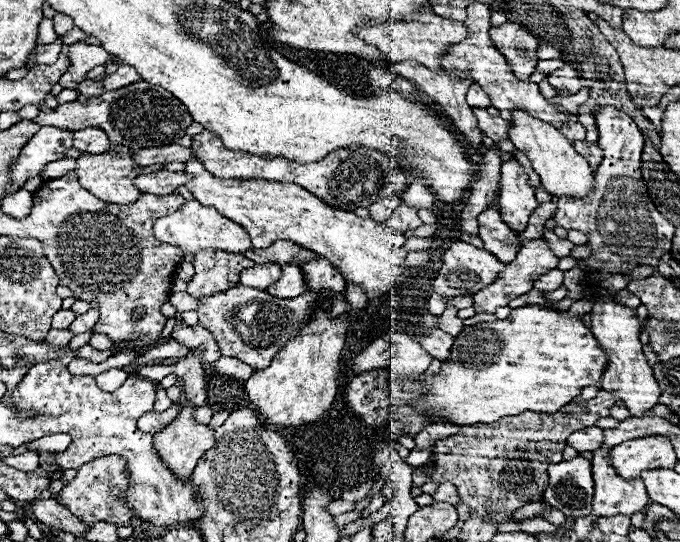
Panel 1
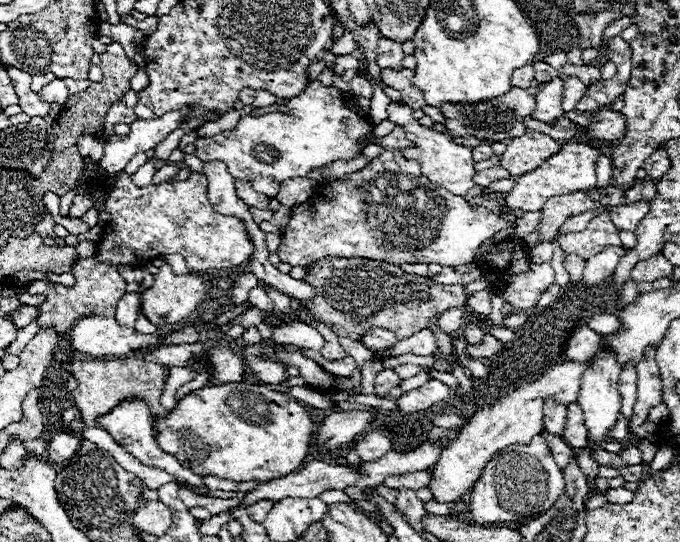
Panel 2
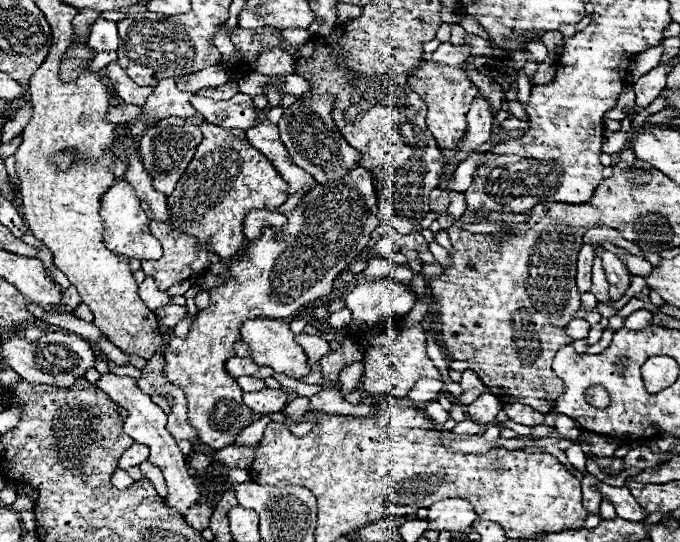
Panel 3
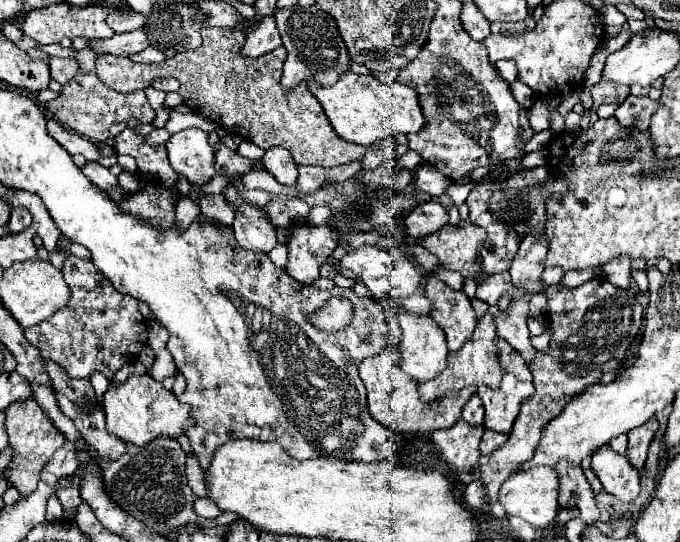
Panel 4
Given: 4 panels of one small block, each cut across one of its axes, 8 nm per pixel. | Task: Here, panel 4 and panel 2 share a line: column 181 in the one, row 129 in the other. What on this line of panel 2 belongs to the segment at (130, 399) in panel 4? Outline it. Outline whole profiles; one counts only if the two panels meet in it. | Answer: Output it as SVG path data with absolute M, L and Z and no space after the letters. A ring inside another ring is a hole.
M390 102L388 106L388 116L390 116L390 122L394 122L396 126L404 128L406 132L406 138L414 142L414 148L408 148L406 152L402 152L402 156L406 160L418 160L420 166L422 166L422 174L432 180L434 184L458 194L458 196L464 196L472 186L472 176L476 174L474 170L474 160L472 160L472 150L468 146L462 146L462 144L454 144L446 134L442 132L436 132L434 128L426 128L422 126L414 116L412 116L412 108L408 104L402 104L402 102Z

